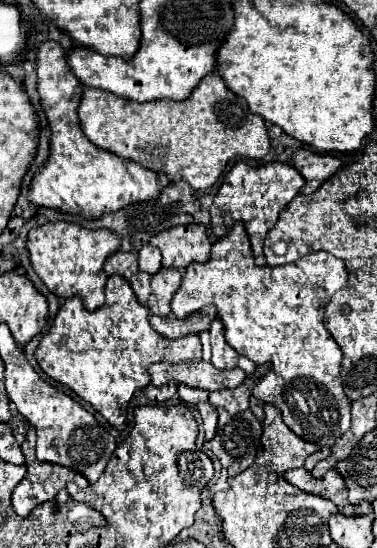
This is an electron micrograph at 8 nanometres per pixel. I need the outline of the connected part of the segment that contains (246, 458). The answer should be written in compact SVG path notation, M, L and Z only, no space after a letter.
M218 408L216 436L206 442L204 448L220 460L230 476L236 476L252 466L260 436L262 424L250 410L228 414L224 408Z

